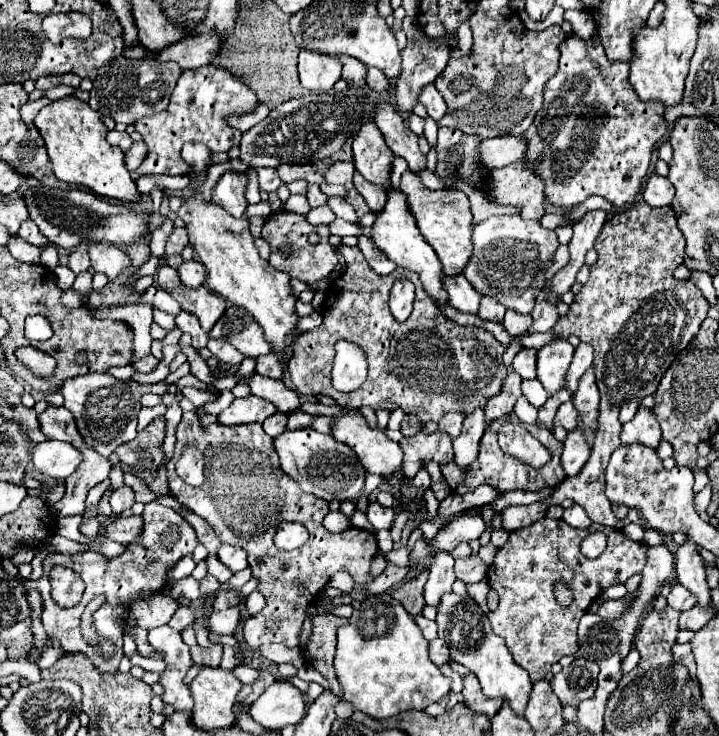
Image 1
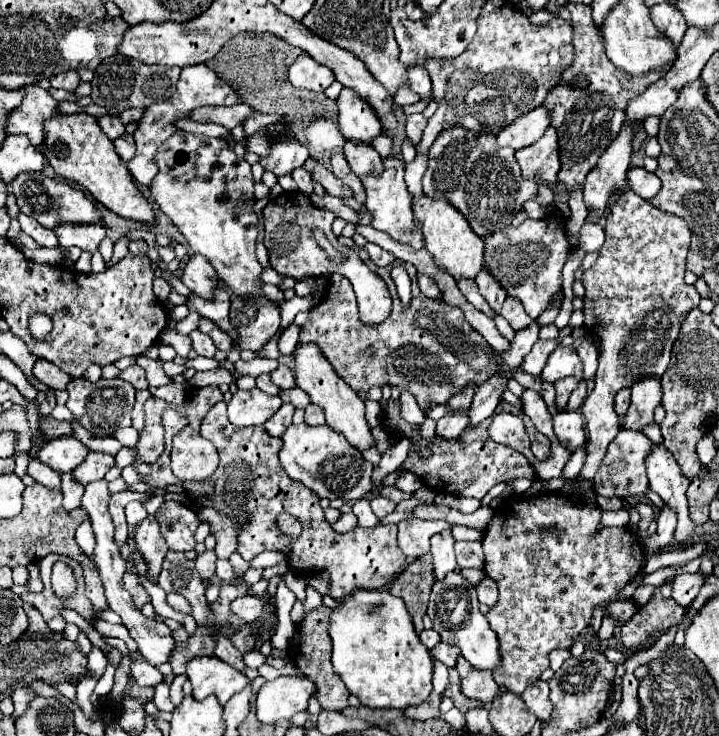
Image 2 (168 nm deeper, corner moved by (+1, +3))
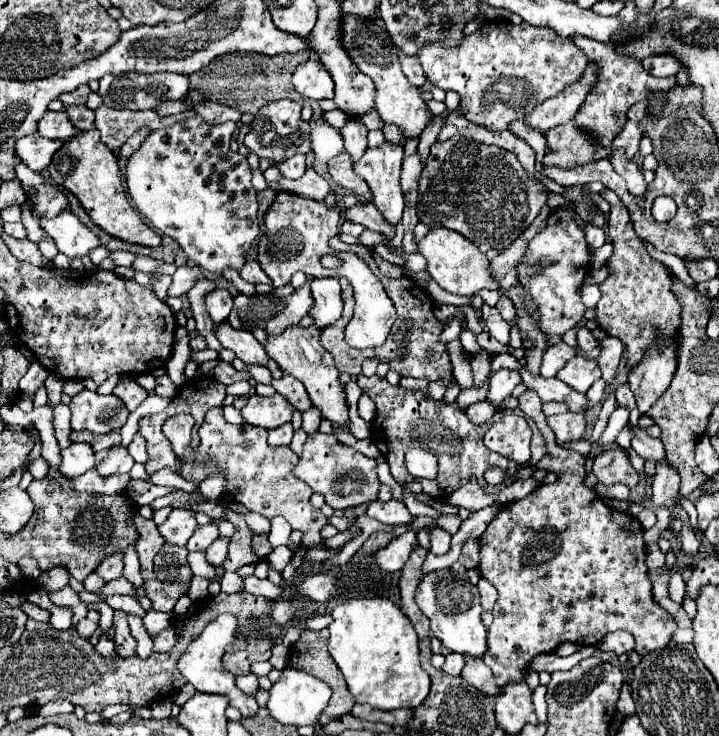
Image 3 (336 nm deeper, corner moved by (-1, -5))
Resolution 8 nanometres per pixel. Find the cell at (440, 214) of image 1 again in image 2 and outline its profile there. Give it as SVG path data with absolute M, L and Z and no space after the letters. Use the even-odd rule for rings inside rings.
M421 196L413 204L413 212L417 212L417 220L423 224L425 248L433 254L435 262L445 268L455 280L475 278L483 268L483 240L473 232L465 216L447 200L433 200L429 196Z

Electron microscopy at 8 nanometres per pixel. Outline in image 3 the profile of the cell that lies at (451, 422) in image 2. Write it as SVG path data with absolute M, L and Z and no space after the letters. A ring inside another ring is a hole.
M485 400L485 402L471 404L471 406L467 408L467 416L469 416L469 420L473 420L475 424L485 424L485 422L489 422L499 410L501 410L499 406L493 406L491 402Z

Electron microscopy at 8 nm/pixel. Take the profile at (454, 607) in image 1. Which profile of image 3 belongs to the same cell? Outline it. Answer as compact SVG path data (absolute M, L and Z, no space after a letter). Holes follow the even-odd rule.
M451 568L429 572L415 590L415 602L429 618L431 630L445 648L469 656L483 656L487 652L487 632L481 622L483 608L479 604L479 590L469 582L467 574L457 574Z

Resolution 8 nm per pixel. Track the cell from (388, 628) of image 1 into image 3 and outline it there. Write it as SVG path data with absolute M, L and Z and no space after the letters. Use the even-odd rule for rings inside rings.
M387 598L345 600L331 612L329 654L341 668L355 702L379 710L417 708L429 694L429 676L419 664L415 628L399 606Z

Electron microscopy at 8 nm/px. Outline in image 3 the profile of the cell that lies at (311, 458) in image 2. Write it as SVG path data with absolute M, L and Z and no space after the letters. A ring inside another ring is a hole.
M321 432L307 438L303 456L293 472L299 480L309 484L313 492L323 494L325 502L335 510L337 508L345 510L349 506L373 502L381 486L377 478L377 462L373 458L367 458L361 452L341 444L333 434L321 434Z

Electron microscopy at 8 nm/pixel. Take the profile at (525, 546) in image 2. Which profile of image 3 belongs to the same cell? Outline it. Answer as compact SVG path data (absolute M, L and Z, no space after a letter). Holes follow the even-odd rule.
M525 390L519 396L519 410L533 418L547 444L547 454L539 460L537 466L557 472L559 480L553 484L541 484L529 496L505 504L497 518L491 520L487 530L479 536L477 568L481 576L487 578L499 592L497 604L493 608L495 620L487 634L489 650L483 656L485 664L493 670L497 684L505 686L511 680L523 680L531 658L543 652L553 652L565 640L581 646L595 646L609 632L627 630L633 634L635 652L641 656L667 646L677 624L673 616L653 600L639 520L627 512L609 508L593 488L585 486L583 454L559 448L555 444L555 434L547 426L547 418L541 410L541 400L535 390Z

